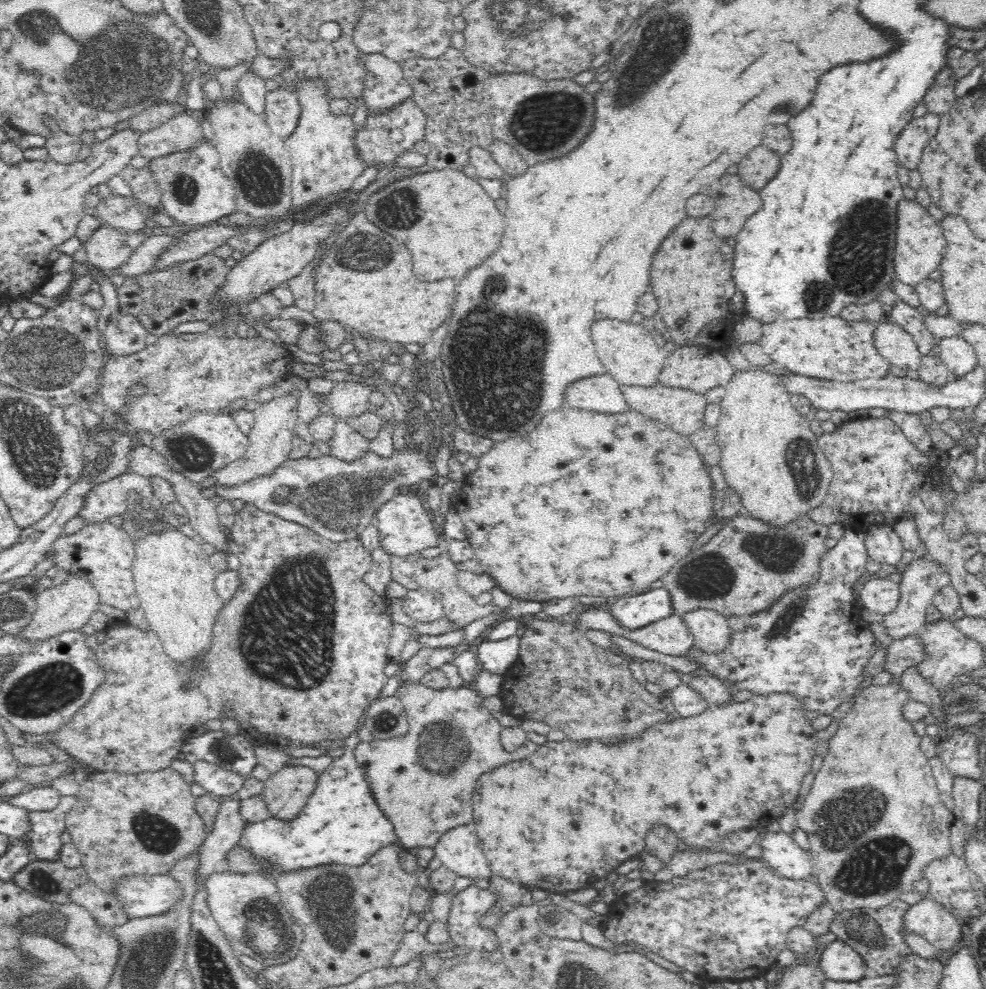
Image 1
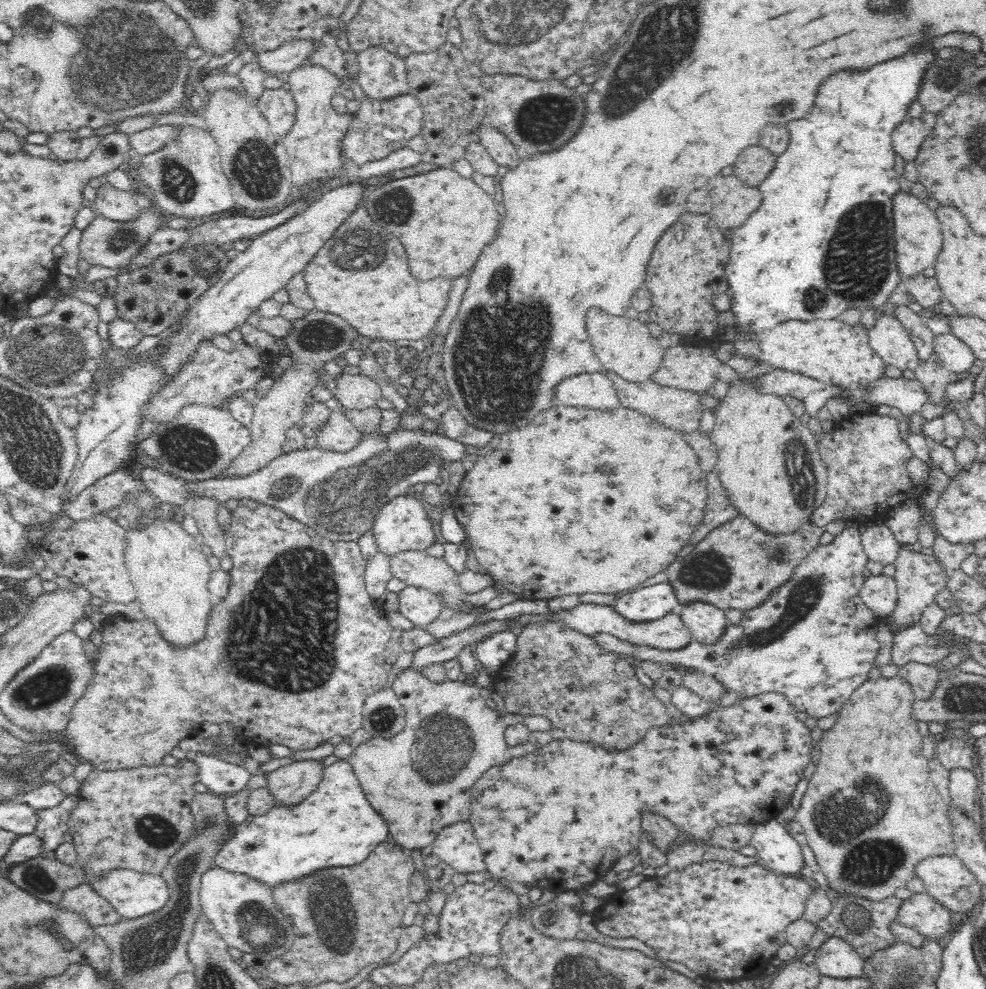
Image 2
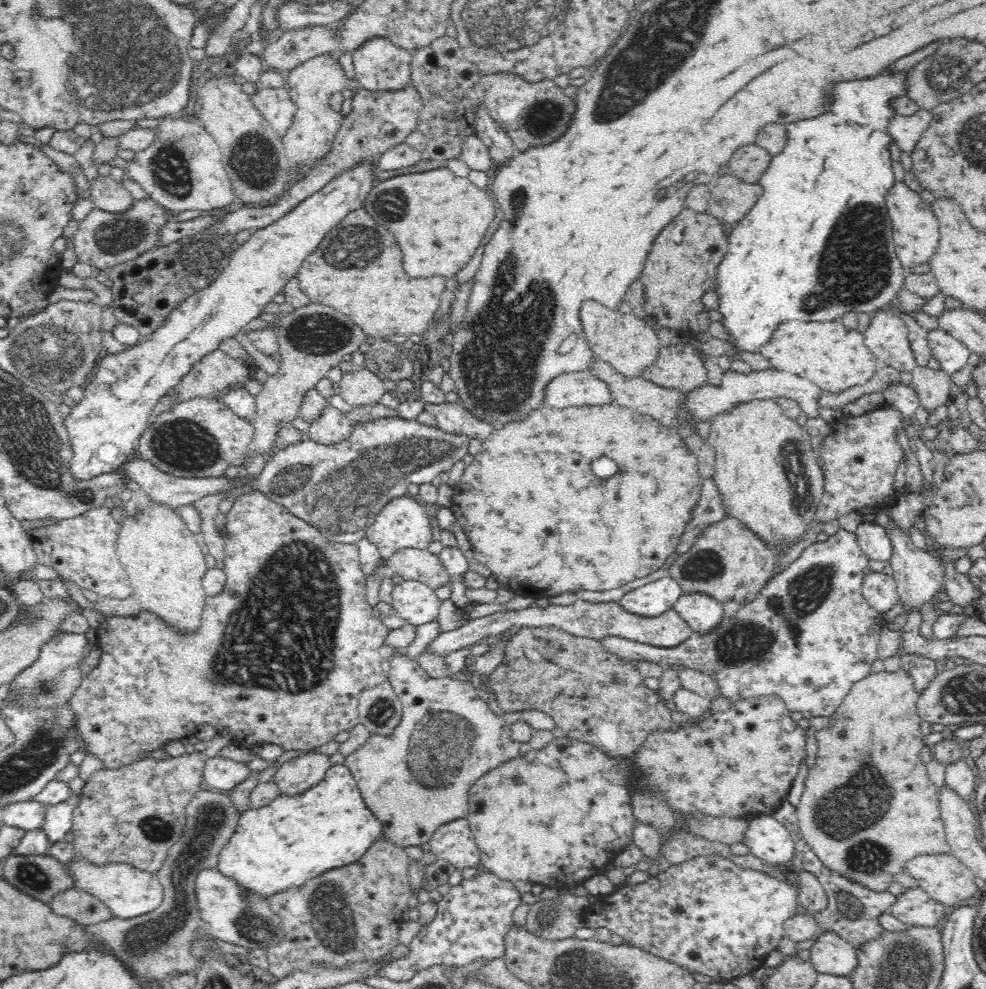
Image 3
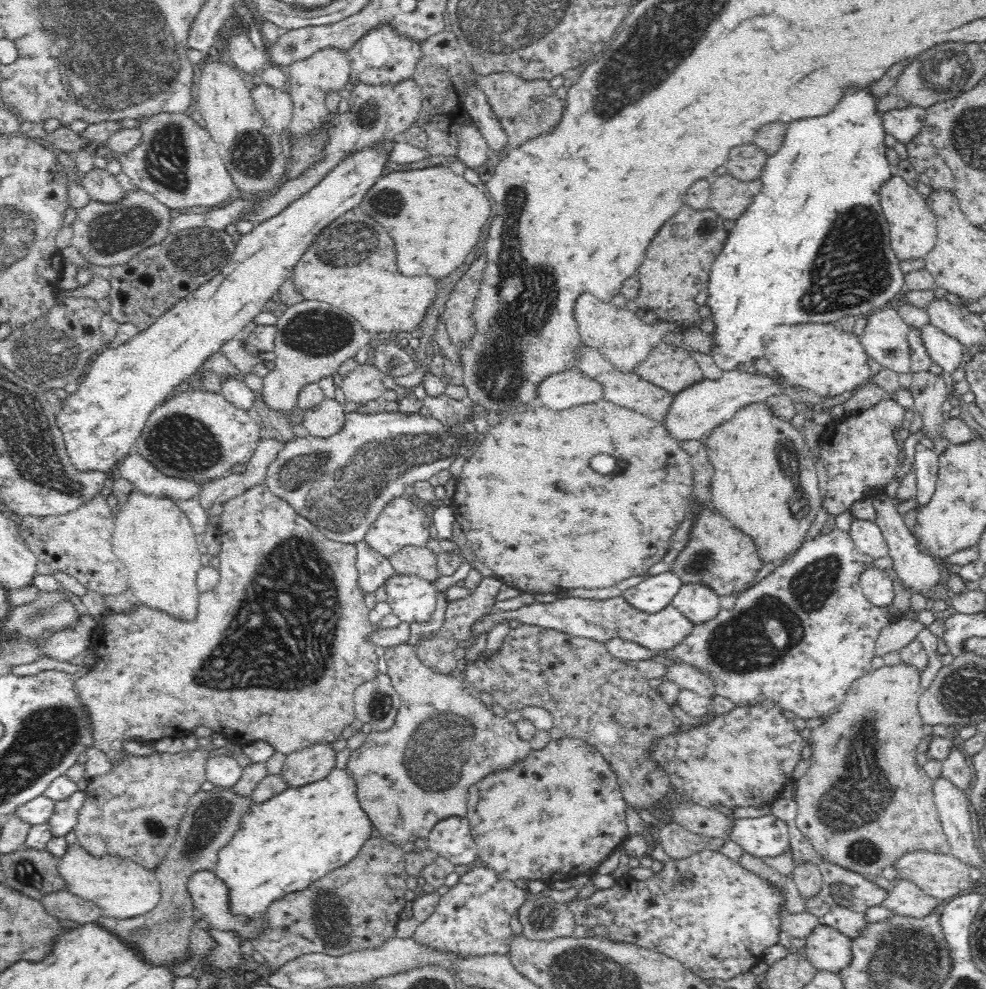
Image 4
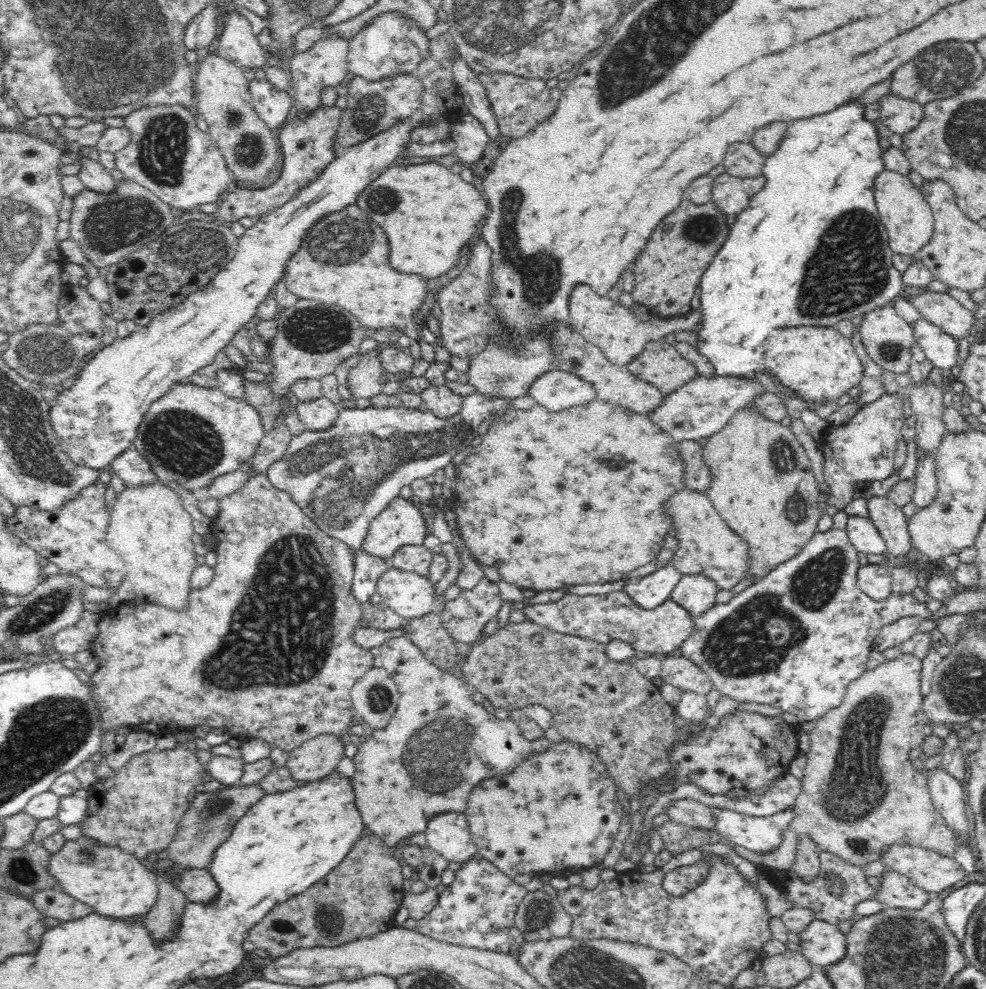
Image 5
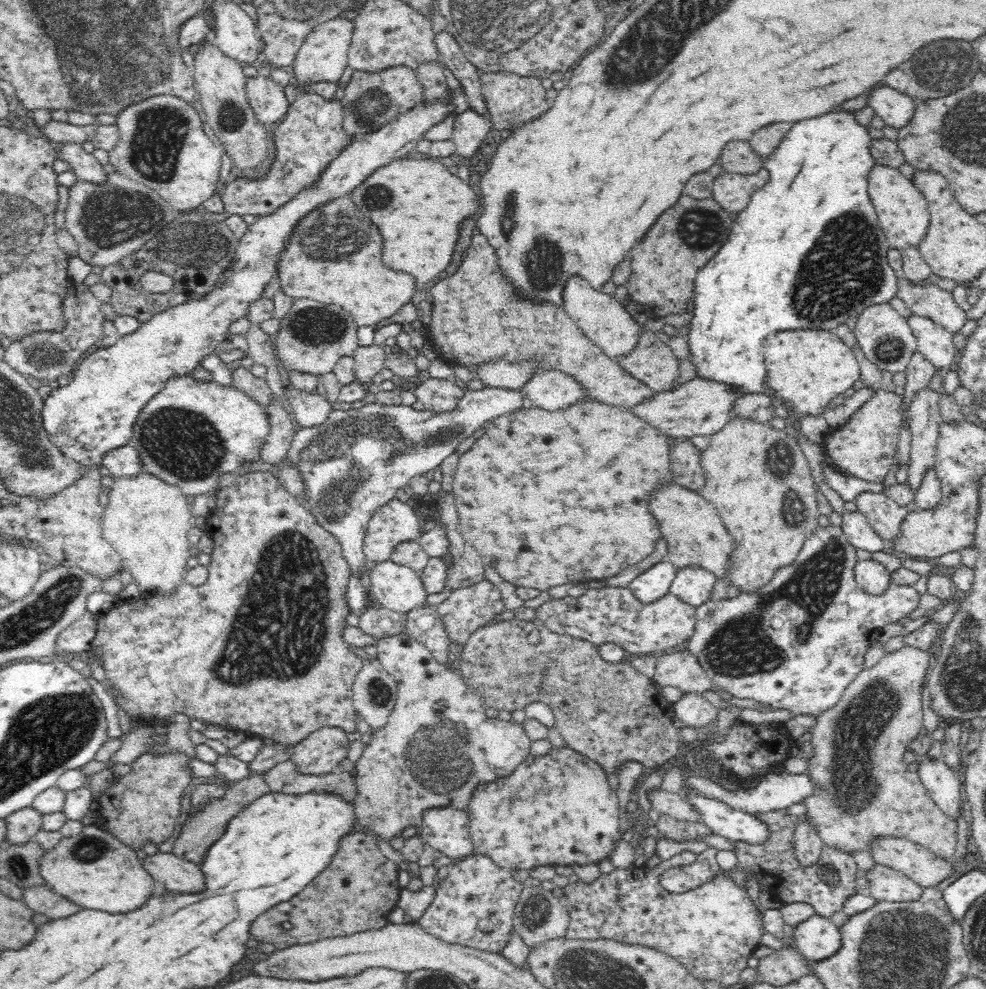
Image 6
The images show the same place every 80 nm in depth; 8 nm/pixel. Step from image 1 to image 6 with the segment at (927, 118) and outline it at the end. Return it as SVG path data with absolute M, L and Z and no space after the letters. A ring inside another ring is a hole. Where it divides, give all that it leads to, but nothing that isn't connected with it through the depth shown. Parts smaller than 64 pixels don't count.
M880 82L872 87L868 105L874 108L875 114L880 116L887 126L900 130L913 119L917 100Z

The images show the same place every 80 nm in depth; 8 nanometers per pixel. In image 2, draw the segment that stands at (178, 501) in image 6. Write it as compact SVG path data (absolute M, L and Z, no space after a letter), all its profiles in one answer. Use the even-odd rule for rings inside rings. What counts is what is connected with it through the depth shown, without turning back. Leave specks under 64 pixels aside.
M180 516L176 521L158 518L146 530L148 532L138 532L134 529L126 533L125 566L135 588L136 600L144 614L158 626L158 630L166 642L170 642L176 648L188 648L206 636L206 626L208 626L206 620L216 603L209 591L209 580L214 569L202 551L202 542L199 538L182 529Z

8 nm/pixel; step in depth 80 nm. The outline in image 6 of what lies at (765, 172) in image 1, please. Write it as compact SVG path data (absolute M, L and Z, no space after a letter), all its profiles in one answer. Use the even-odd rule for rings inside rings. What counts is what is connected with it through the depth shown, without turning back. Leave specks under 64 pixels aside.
M730 142L722 150L722 166L724 172L742 174L744 176L754 175L760 172L763 158L750 148L748 142Z

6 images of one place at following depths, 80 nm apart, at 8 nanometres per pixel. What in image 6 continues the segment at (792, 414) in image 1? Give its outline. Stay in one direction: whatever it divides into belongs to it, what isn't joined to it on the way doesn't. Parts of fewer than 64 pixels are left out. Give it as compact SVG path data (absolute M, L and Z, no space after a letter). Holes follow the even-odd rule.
M740 417L732 418L720 432L717 432L717 434L714 434L712 438L710 438L708 447L701 452L700 464L705 472L704 488L700 493L716 508L728 532L736 541L736 544L738 544L735 551L731 554L731 560L733 560L731 562L731 571L728 571L726 575L729 576L731 584L738 586L740 591L754 592L754 590L758 590L761 586L768 584L768 580L774 576L774 572L776 572L778 568L782 568L782 566L786 567L786 564L792 564L801 551L805 540L809 539L813 532L816 532L816 529L819 528L819 504L816 502L815 495L817 489L811 475L810 465L808 465L808 461L798 445L797 440L786 434L785 431L776 429L774 426L770 425L769 422L758 422Z

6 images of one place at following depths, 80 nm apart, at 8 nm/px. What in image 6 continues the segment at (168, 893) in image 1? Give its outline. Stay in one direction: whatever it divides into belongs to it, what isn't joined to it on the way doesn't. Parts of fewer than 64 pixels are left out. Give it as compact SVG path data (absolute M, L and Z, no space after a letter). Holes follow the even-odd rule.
M94 824L86 825L77 836L65 837L58 846L46 851L44 857L40 860L40 875L46 881L46 885L54 893L58 893L60 897L64 896L70 899L84 909L97 910L108 914L124 915L136 912L135 910L142 908L154 896L155 881L138 860L137 852L118 842L114 835L98 829Z

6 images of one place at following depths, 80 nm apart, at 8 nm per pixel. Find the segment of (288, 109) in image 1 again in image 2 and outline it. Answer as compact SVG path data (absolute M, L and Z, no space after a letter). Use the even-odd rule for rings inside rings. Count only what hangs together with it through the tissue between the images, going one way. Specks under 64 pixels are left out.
M286 87L266 89L257 100L256 106L262 111L276 136L283 138L291 131L295 123L297 104Z

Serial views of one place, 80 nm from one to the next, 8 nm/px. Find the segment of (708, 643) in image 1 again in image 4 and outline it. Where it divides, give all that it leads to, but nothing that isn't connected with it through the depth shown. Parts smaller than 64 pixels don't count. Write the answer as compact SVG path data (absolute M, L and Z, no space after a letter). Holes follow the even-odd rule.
M685 584L672 599L674 605L694 625L712 620L722 610L720 597L703 584Z

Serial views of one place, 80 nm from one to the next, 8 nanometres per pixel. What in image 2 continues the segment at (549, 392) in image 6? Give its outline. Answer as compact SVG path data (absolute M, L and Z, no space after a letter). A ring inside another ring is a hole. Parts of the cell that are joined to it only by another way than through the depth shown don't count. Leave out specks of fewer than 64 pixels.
M605 372L569 377L556 388L557 406L616 410L622 403L614 381Z

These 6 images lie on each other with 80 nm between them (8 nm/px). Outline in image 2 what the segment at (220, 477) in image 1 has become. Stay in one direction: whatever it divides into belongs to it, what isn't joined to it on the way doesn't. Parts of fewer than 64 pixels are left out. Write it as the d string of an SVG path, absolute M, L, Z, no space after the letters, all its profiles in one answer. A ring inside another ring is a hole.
M316 309L308 311L308 315L304 319L294 321L293 328L284 339L292 352L294 365L288 372L283 373L282 378L274 384L268 396L255 400L254 417L248 428L251 433L250 445L238 459L229 464L228 468L224 468L220 475L224 474L225 477L233 479L247 477L266 468L272 461L282 456L283 445L287 443L286 432L302 423L304 399L310 395L319 380L319 375L314 372L320 370L324 362L350 350L350 342L354 338L358 338L358 335L359 332L342 317Z

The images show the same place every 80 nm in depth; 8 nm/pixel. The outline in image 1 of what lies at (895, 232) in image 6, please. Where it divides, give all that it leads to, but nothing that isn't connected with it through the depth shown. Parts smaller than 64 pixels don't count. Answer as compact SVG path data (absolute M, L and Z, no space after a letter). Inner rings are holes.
M903 198L898 204L897 220L893 258L895 278L915 288L918 283L928 279L934 270L939 269L945 257L947 240L942 225L916 201Z

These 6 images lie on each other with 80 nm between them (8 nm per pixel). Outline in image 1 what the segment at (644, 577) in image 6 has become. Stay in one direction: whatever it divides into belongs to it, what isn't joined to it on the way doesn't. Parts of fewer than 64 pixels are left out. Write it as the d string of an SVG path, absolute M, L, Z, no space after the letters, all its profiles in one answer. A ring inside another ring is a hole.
M664 587L652 588L646 593L611 600L608 613L624 629L633 631L672 615L672 603Z

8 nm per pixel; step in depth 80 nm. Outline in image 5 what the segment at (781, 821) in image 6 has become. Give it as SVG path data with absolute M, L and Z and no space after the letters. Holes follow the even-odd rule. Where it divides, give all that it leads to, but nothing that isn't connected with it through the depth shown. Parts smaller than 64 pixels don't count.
M825 852L823 856L825 857L826 862L824 864L826 864L826 868L822 868L822 872L820 872L820 875L818 875L818 878L816 878L814 882L803 882L802 880L799 880L792 871L777 873L770 872L770 874L774 874L776 881L778 881L778 885L781 885L786 889L788 892L788 899L790 899L796 907L810 909L814 911L817 920L822 920L823 922L834 924L835 926L840 925L845 921L853 923L852 926L854 926L854 924L860 920L860 916L857 916L854 912L855 907L863 901L876 900L880 890L868 884L867 876L861 868L857 868L856 866L841 860L838 856L833 856L830 852Z

